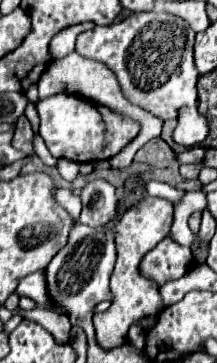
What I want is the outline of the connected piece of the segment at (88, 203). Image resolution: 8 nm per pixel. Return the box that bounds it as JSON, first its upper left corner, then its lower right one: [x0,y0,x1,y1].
[80,180,116,226]

